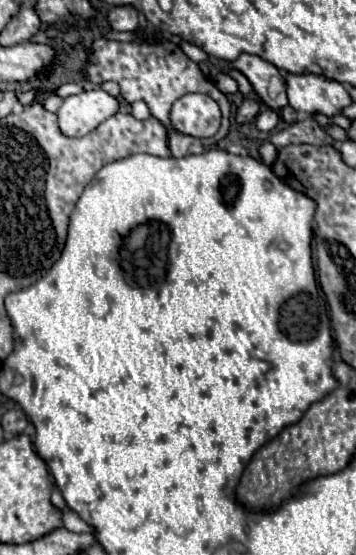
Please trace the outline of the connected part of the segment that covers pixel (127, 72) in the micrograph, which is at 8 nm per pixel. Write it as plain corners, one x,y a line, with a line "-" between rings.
138,29
136,35
138,35
138,39
130,41
130,43
96,39
92,43
88,63
86,63
86,67
82,67
80,73
84,77
88,77
88,81
92,81
94,85
102,85
104,81
118,83
122,89
122,99
128,105
132,105
136,101
144,101
156,119
168,119
172,103
176,99
184,97
186,93
204,93
204,95
212,97
222,109
222,125
220,125
218,133
210,139
194,139
194,137
188,137
182,133
170,133
170,149
172,149
174,157
186,157
190,145
210,147
210,145
216,145
220,139
224,139
230,129
230,121
228,121
230,119
230,101
228,101
228,97
216,85
212,85
212,81
202,73
198,63
190,61
178,45
174,45
168,37
162,35
162,31
154,31
152,41
148,41
144,37
142,29

